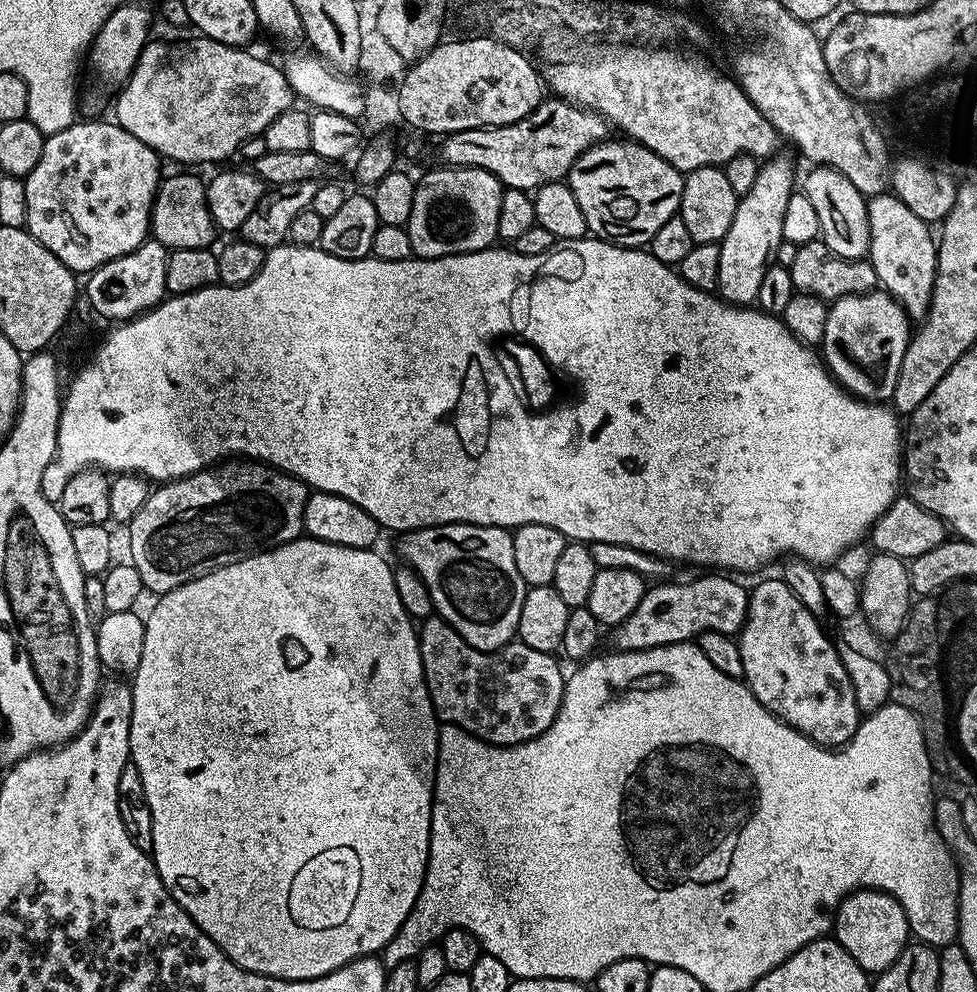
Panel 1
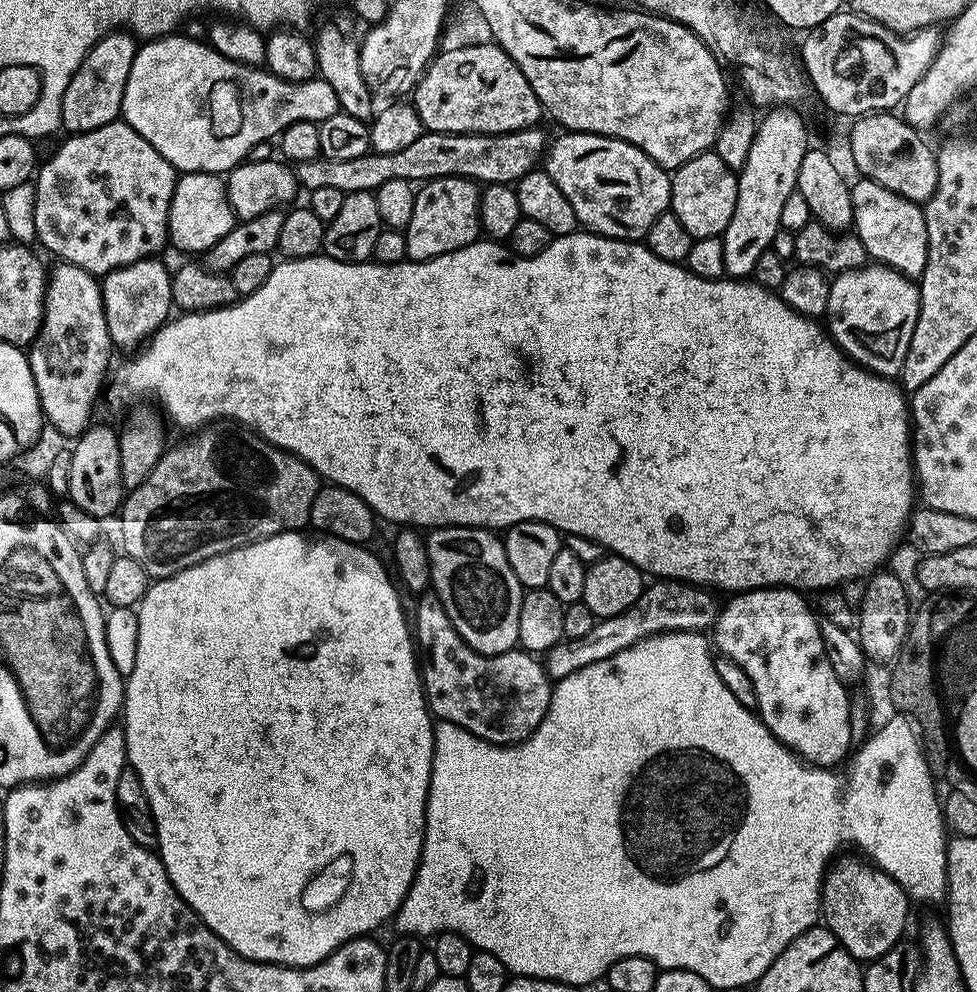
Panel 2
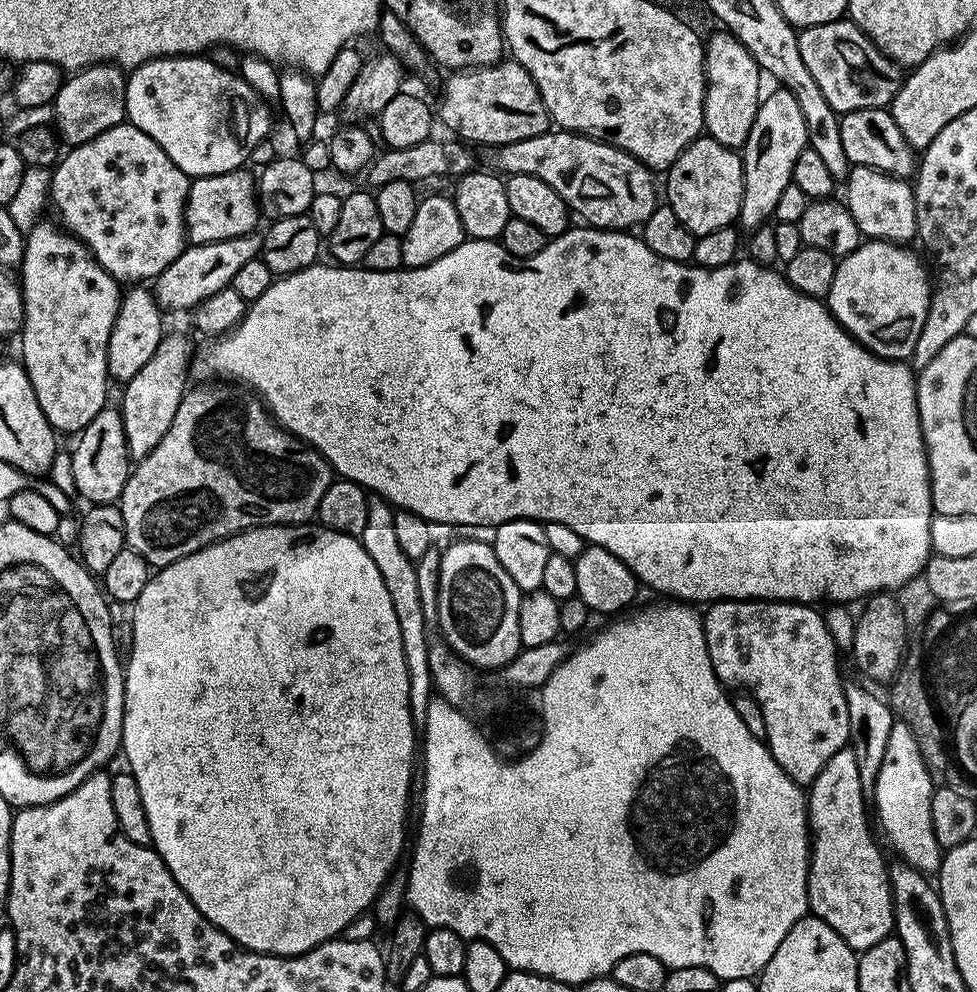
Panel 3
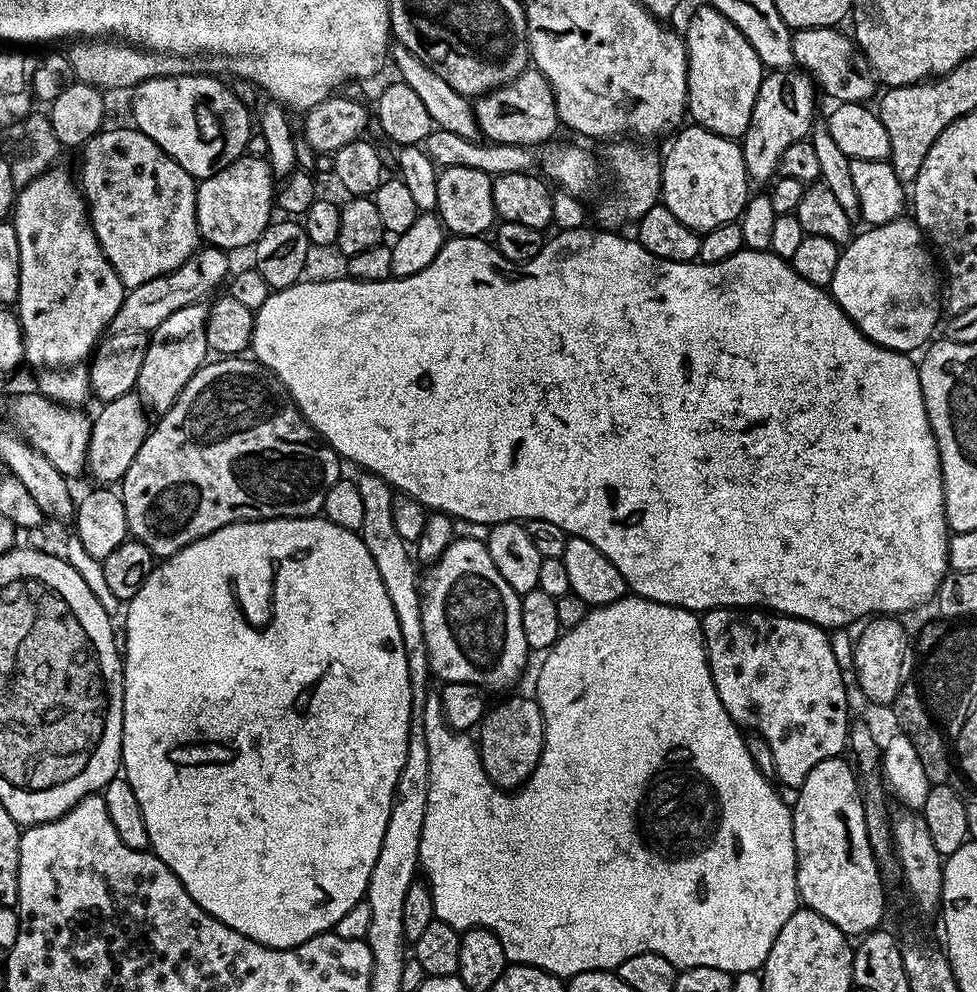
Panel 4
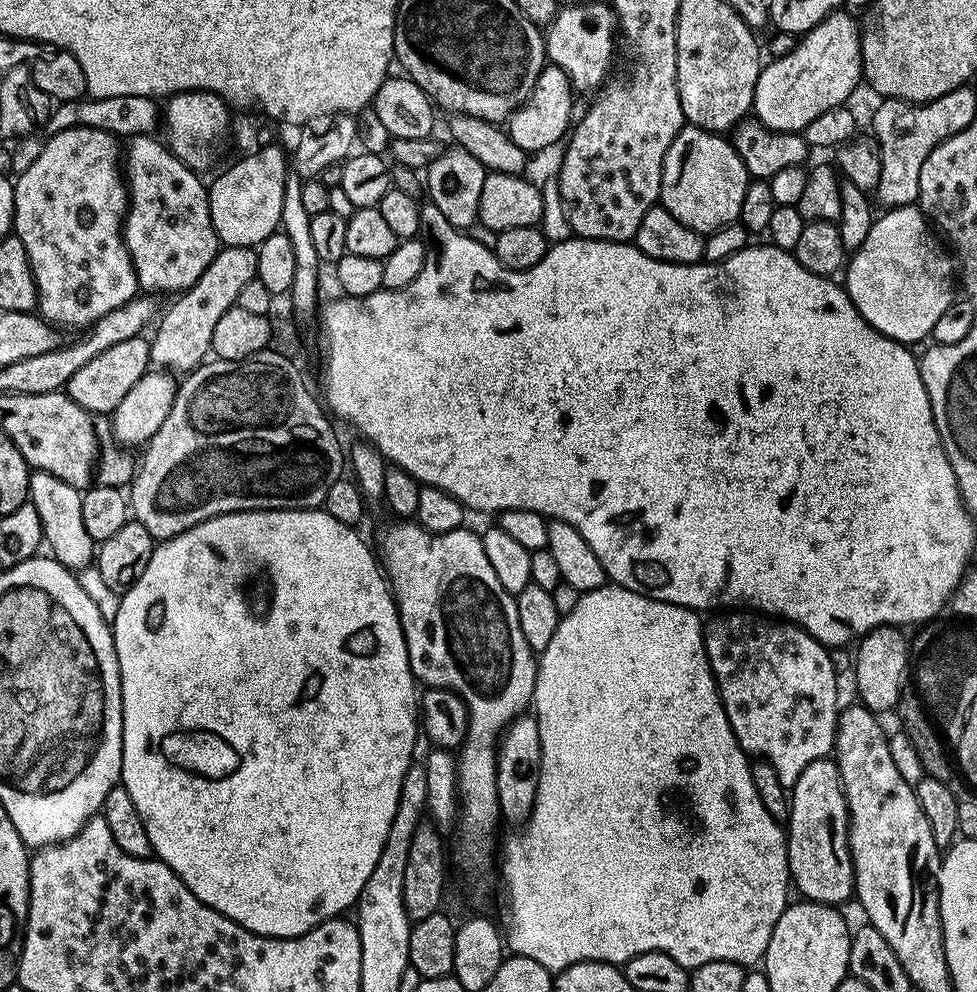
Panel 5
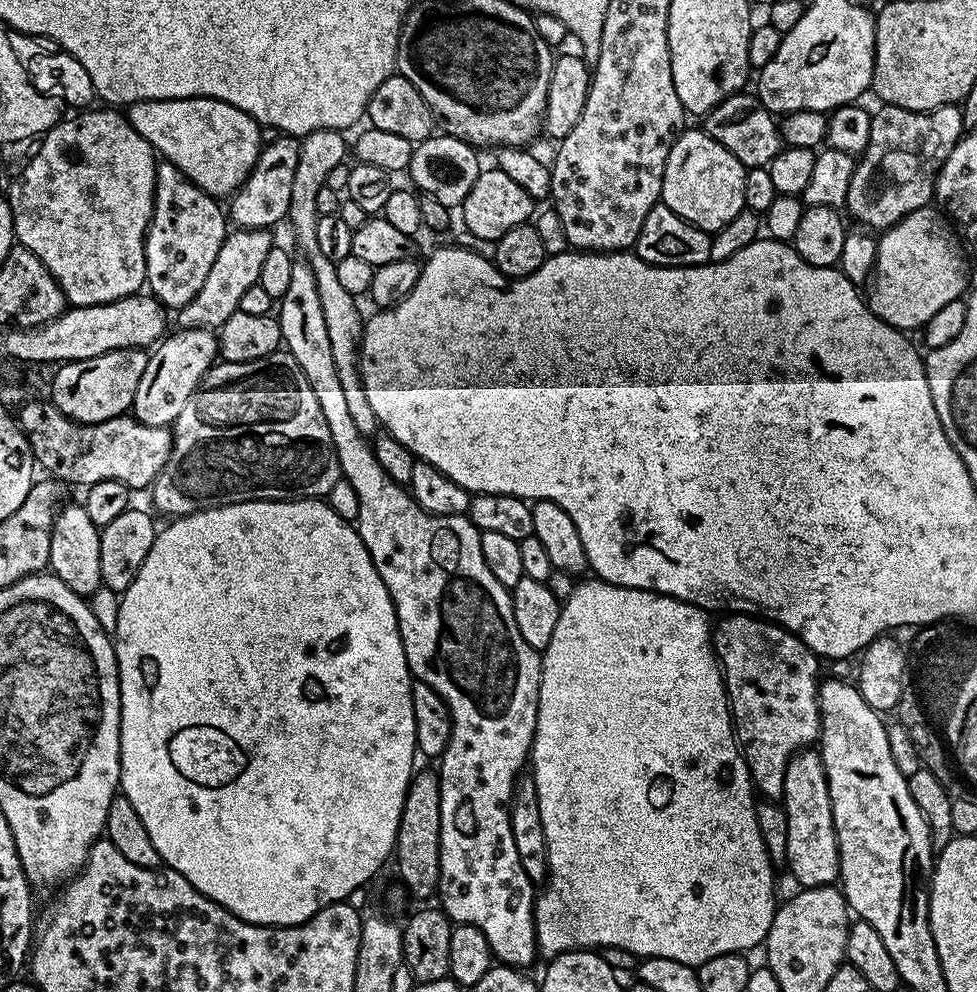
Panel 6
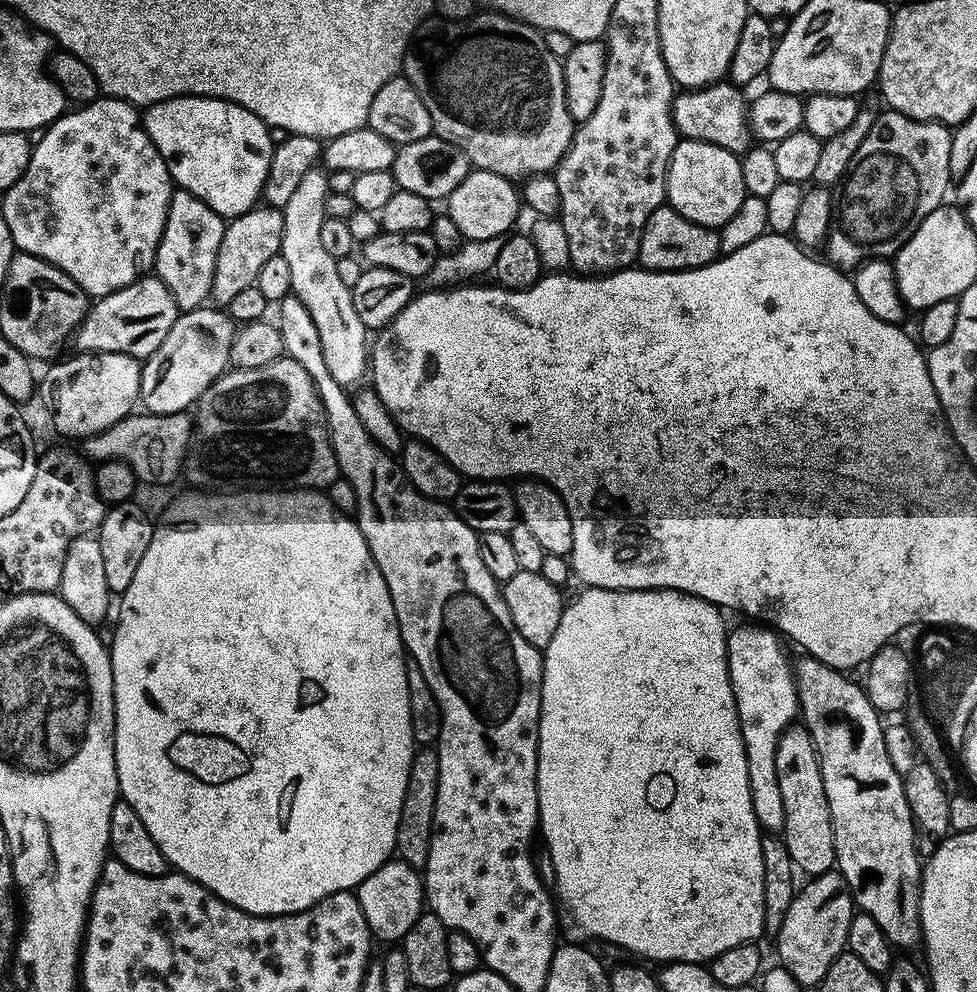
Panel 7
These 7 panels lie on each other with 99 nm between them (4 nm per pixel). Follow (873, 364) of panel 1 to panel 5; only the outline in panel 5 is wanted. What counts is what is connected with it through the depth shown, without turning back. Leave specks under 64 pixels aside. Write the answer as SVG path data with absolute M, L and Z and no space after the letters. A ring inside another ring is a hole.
M903 204L901 208L889 208L883 214L885 216L877 215L873 219L866 242L862 242L862 246L851 253L843 273L842 287L854 302L858 314L862 314L862 318L866 318L874 330L889 336L891 340L897 340L899 344L916 346L919 340L927 341L931 337L938 317L944 313L946 306L952 304L954 260L949 253L948 256L944 253L945 245L936 241L937 233L919 207Z

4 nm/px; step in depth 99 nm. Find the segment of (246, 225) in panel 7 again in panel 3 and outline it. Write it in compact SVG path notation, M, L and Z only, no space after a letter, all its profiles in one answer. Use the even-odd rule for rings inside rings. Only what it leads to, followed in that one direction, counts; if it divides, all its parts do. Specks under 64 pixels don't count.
M169 331L158 342L158 350L150 357L150 362L134 374L123 385L124 397L118 401L122 426L126 434L128 455L133 461L139 462L162 442L166 430L170 430L170 422L174 422L174 414L178 414L178 406L189 387L188 367L192 364L192 344L180 332Z

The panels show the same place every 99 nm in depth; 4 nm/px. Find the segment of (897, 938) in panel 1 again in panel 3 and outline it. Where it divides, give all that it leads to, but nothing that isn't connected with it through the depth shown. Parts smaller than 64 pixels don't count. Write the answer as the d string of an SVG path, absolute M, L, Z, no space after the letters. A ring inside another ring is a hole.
M845 746L842 750L838 750L838 754L834 754L834 758L830 758L830 762L826 762L826 766L822 766L822 774L818 774L818 778L814 778L814 782L807 789L806 799L808 802L808 831L812 842L812 857L808 863L808 907L811 915L827 922L857 954L870 950L870 946L878 946L878 942L882 942L882 938L893 935L896 927L896 907L892 904L892 884L888 881L888 864L886 859L884 860L883 854L880 853L880 848L876 845L871 830L868 829L870 812L869 809L868 812L864 809L866 794L862 790L862 778L858 778L858 758L851 746Z

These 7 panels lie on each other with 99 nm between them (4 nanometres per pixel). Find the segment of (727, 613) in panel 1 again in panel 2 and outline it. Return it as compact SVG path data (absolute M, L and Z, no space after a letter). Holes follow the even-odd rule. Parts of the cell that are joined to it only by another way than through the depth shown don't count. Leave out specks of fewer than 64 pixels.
M653 579L645 587L642 594L638 594L636 601L631 606L626 606L622 614L614 614L597 619L596 625L589 630L583 638L570 638L559 640L550 651L543 653L542 663L548 676L553 682L566 678L586 666L594 666L594 662L602 662L602 658L612 658L622 650L634 646L651 636L657 636L663 632L703 632L707 633L715 625L716 617L719 616L721 605L711 591L701 588L699 584L685 584L682 580L661 580Z

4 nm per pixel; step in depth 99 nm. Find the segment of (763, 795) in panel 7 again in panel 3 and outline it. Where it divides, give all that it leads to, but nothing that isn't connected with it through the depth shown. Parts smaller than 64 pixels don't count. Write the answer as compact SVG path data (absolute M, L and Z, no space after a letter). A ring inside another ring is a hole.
M718 600L709 603L707 608L708 612L703 613L704 633L706 634L706 650L710 654L714 674L725 686L741 684L738 686L757 700L762 716L765 718L765 741L772 752L772 757L778 762L778 766L782 766L784 773L793 782L801 786L810 786L814 778L822 774L822 766L826 766L826 762L830 762L830 758L834 758L834 754L838 754L838 750L842 750L849 743L848 731L850 730L850 718L846 714L845 681L840 680L840 664L836 661L838 649L826 630L823 615L815 607L806 604L789 604L786 600Z

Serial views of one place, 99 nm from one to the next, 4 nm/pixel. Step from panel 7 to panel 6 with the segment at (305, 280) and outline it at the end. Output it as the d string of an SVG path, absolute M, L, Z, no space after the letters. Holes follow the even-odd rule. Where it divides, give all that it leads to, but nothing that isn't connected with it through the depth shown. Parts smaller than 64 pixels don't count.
M335 128L314 130L309 136L300 140L298 154L298 170L294 170L294 187L290 194L287 223L292 223L292 232L296 235L296 244L304 251L303 259L313 271L317 283L319 301L322 302L322 313L326 320L327 337L330 338L330 349L334 358L334 367L342 384L343 396L347 401L347 409L354 425L365 438L375 437L378 431L378 421L374 409L370 407L370 398L366 398L364 383L360 377L360 337L364 330L365 321L360 320L360 308L357 297L352 296L338 282L336 261L326 258L322 250L318 250L318 190L325 186L326 177L334 166L345 163L343 131Z

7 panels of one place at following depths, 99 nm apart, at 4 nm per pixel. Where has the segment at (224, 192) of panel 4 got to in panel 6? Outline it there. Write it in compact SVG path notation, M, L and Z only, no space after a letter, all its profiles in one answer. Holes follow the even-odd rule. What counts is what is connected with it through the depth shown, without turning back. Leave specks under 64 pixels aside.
M287 134L278 138L278 142L261 147L254 170L248 175L244 185L230 197L230 220L236 228L271 229L272 224L287 217L290 194L294 187L294 170L298 170L299 153L300 140Z

